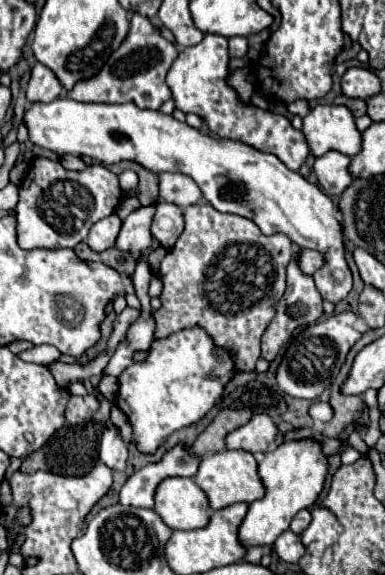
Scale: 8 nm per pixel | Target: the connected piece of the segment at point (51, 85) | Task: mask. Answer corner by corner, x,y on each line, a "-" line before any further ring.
36,63
32,69
32,77
26,89
26,97
32,103
50,103
64,91
62,83
54,75
52,69
48,69
42,63

